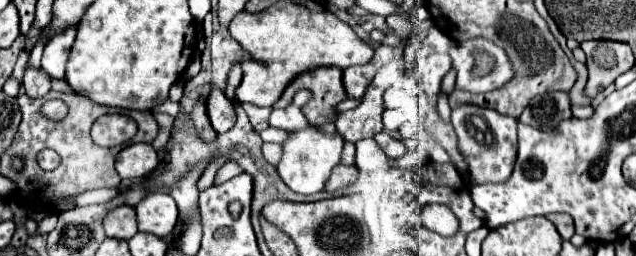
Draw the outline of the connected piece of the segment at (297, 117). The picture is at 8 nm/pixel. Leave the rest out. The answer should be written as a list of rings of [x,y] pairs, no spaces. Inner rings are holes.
[[[301,90],[296,93],[293,103],[285,109],[273,109],[271,117],[269,117],[269,125],[271,127],[281,127],[285,131],[299,131],[309,127],[309,121],[305,119],[305,115],[301,113],[304,103],[307,103],[312,94],[308,90]]]

